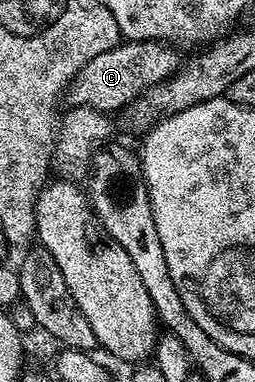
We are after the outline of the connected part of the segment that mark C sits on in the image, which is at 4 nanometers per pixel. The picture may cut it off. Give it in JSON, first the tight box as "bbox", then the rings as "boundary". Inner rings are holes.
{"bbox":[64,40,180,114],"boundary":[[[126,40],[112,50],[96,54],[92,62],[84,65],[70,82],[64,100],[71,108],[91,108],[107,114],[117,113],[130,104],[153,84],[166,80],[180,67],[180,59],[173,47],[157,40]]]}

